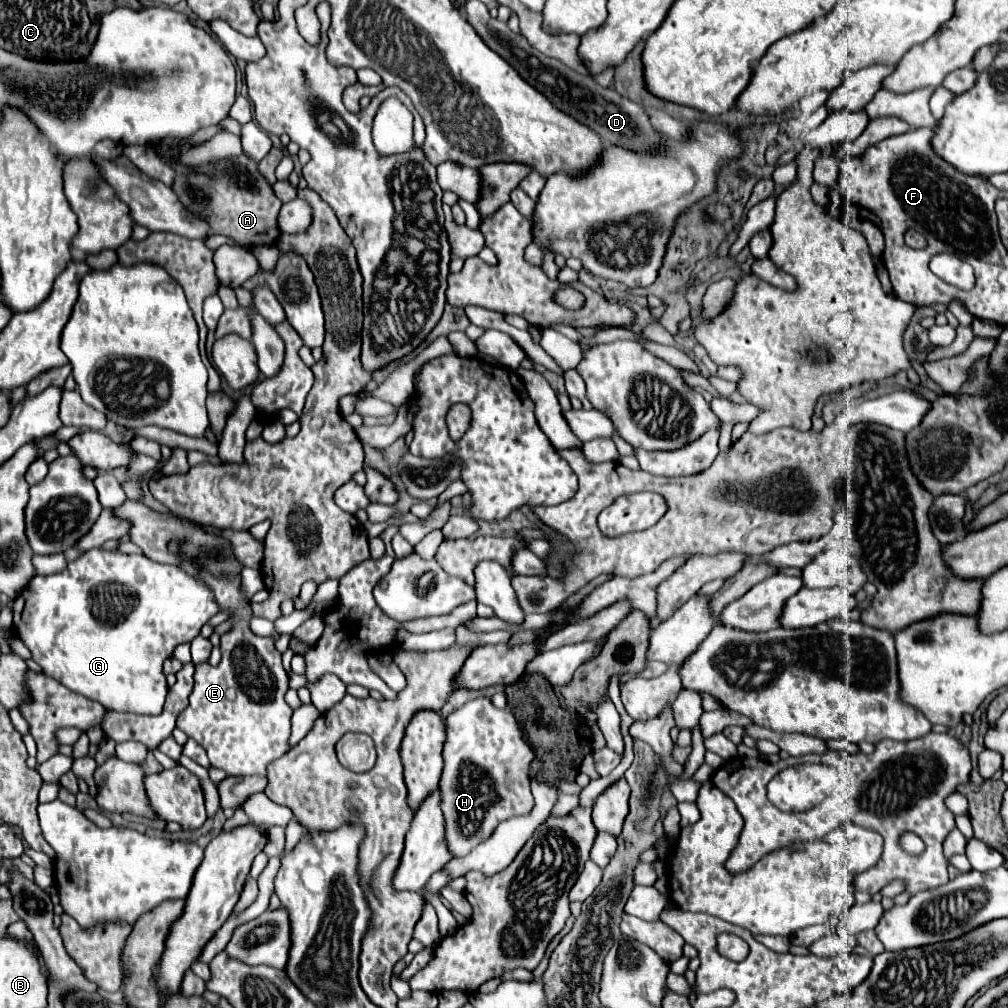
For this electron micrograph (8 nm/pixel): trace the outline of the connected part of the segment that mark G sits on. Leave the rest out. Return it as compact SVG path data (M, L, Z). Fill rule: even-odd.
M88 550L66 570L48 576L36 576L22 592L22 608L16 618L16 634L30 648L32 658L44 668L44 674L56 678L68 690L78 692L90 700L116 712L158 714L162 712L168 692L162 664L172 656L178 644L190 642L202 626L220 612L214 592L186 576L178 566L158 564L144 554L118 554L104 550Z

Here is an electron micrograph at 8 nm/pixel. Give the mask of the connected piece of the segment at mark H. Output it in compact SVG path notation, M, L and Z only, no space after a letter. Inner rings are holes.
M488 696L466 702L446 718L446 726L448 738L440 780L442 812L446 816L448 848L454 858L462 858L484 842L502 820L528 814L534 806L528 778L534 750L524 740L514 714L498 710Z

